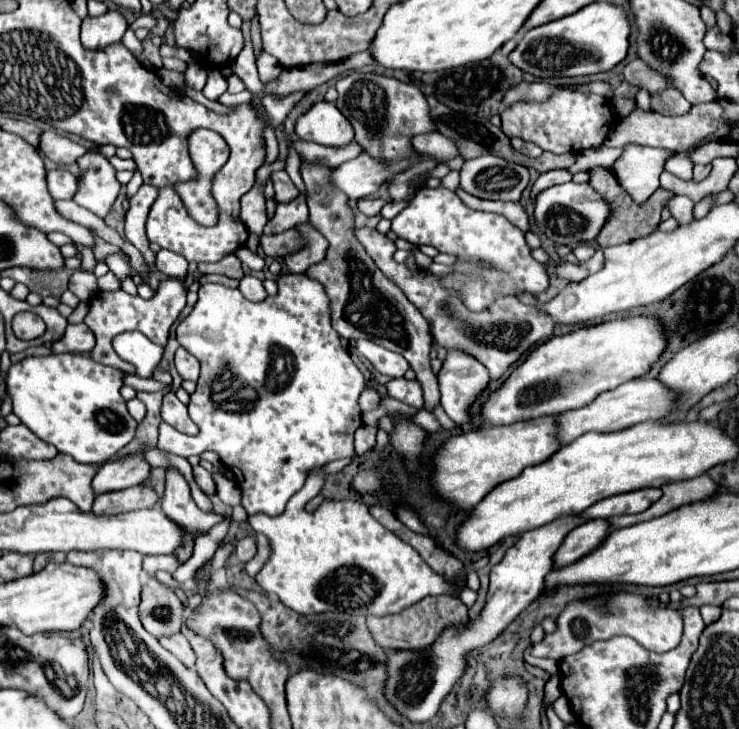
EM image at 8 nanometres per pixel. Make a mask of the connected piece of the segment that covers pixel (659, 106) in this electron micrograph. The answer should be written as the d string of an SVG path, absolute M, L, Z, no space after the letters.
M667 89L651 95L651 109L665 115L681 115L687 113L689 107L691 103L677 89Z

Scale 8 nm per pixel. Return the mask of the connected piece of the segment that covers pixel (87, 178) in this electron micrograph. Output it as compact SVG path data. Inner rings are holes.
M87 153L79 157L77 165L79 177L73 201L103 219L111 211L121 191L121 183L115 179L115 169L99 153Z

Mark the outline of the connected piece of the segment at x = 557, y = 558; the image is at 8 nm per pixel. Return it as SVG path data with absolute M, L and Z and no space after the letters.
M593 519L593 521L587 521L579 527L575 527L573 531L569 531L565 541L553 555L555 569L575 563L577 559L581 559L583 555L593 551L605 539L607 533L609 533L609 523L605 519Z

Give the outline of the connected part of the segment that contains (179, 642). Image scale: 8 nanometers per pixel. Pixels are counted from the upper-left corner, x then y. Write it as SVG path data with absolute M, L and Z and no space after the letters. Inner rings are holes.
M173 633L173 637L159 637L159 643L161 643L167 651L171 651L183 665L193 667L193 663L195 663L195 653L193 653L189 641L187 641L181 633Z

